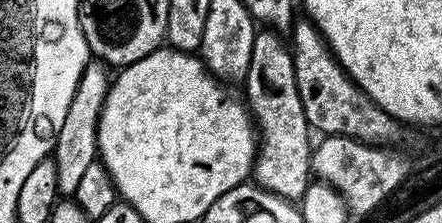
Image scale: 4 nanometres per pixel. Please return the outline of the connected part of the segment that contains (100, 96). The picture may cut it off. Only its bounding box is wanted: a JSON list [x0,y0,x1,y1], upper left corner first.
[53,63,112,198]

